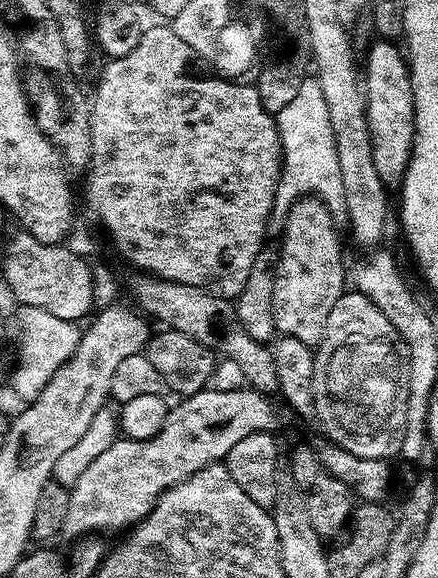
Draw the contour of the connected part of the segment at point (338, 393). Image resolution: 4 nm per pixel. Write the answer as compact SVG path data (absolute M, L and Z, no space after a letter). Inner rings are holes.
M348 290L339 298L337 305L333 305L333 313L329 313L329 321L325 321L325 333L321 337L318 347L314 348L314 356L312 389L315 419L317 424L319 423L320 429L323 430L320 432L341 449L345 449L362 459L394 460L394 455L398 456L402 452L403 434L407 424L407 346L401 341L397 329L393 329L393 325L389 325L385 313L381 313L381 309L377 309L377 305L373 305L373 301L369 301L369 297L365 297L360 291Z

